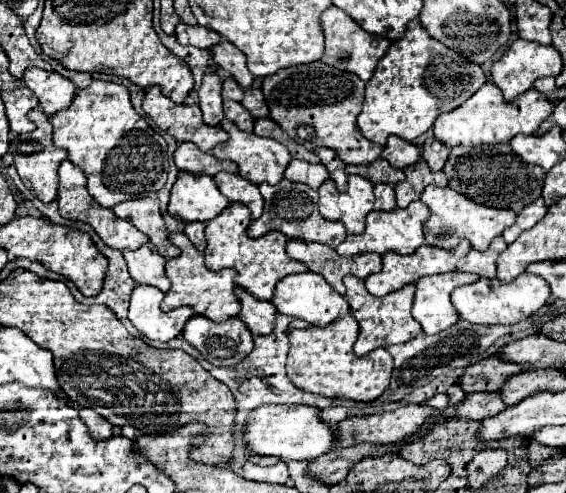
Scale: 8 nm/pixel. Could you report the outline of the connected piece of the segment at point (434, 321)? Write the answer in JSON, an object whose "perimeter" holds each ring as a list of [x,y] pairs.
{"perimeter":[[[447,272],[417,280],[415,282],[417,292],[411,314],[421,324],[423,332],[437,334],[453,326],[459,320],[459,314],[449,300],[451,292],[463,284],[473,284],[477,280],[479,280],[477,274],[465,272]]]}

